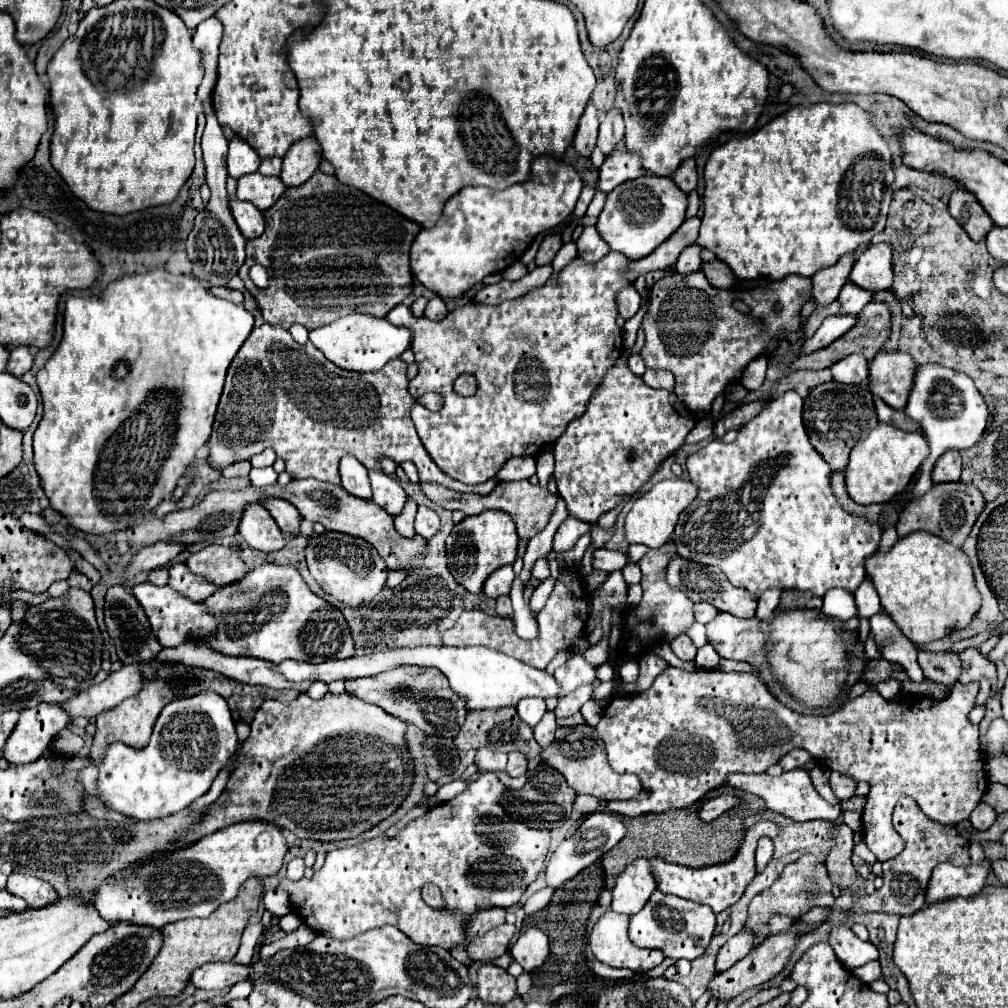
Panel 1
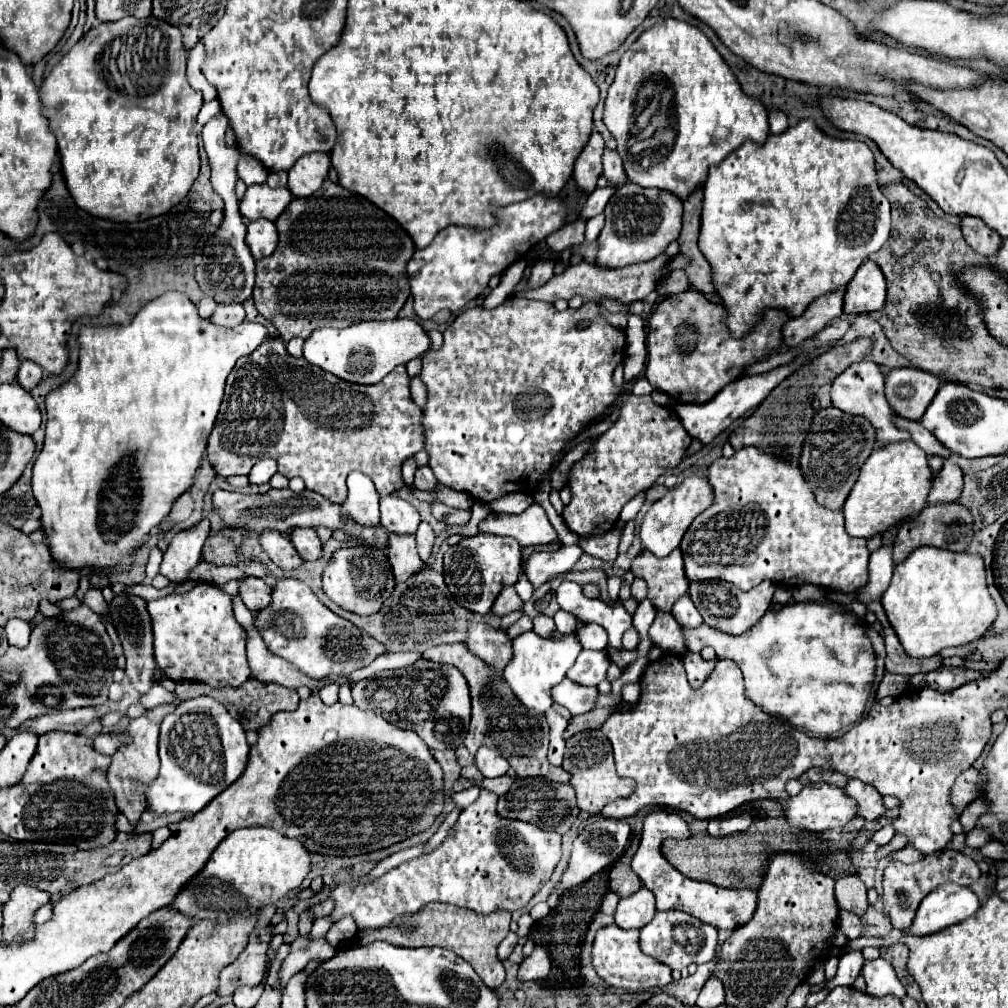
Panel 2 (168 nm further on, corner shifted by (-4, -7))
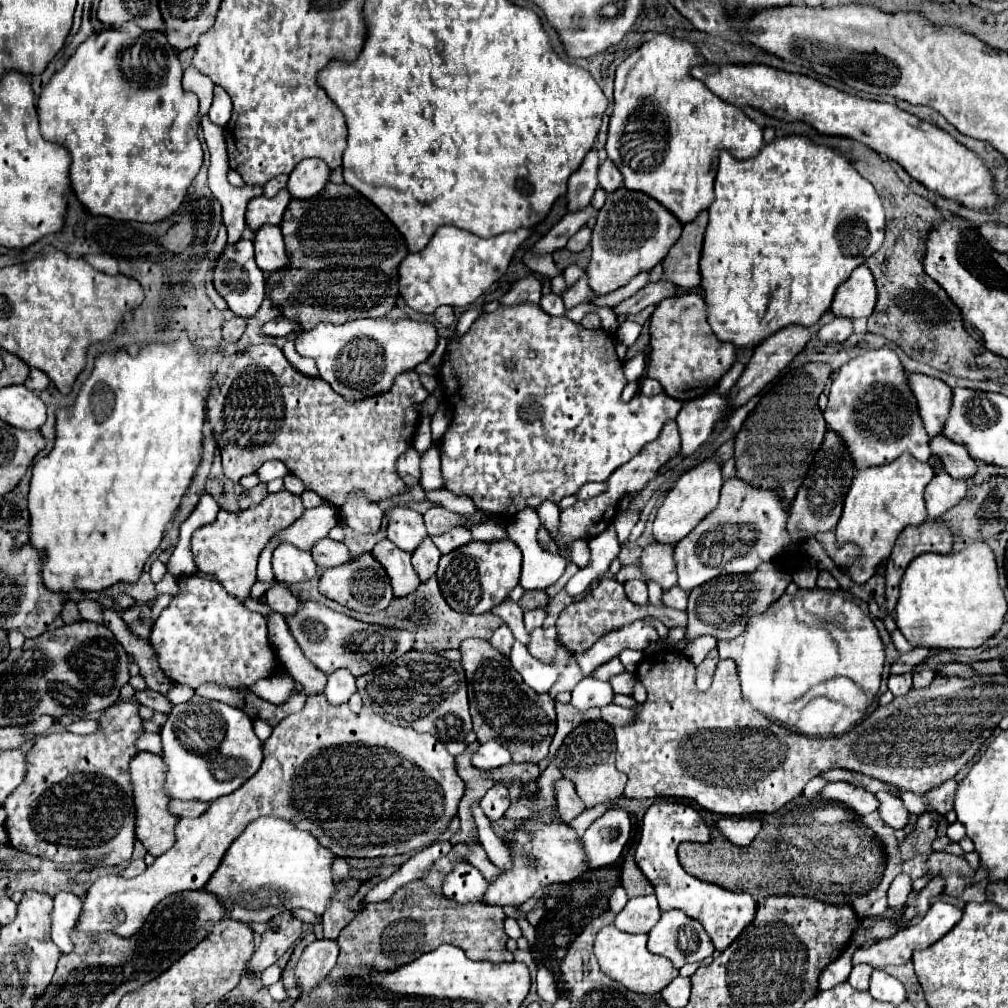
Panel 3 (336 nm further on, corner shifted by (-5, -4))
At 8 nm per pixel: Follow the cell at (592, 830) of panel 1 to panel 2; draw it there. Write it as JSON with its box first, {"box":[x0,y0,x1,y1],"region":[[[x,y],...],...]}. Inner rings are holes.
{"box":[547,818,631,910],"region":[[[597,818],[593,824],[589,824],[589,826],[575,838],[573,848],[571,848],[571,856],[569,856],[569,864],[567,864],[567,868],[565,868],[565,872],[563,872],[563,876],[561,876],[561,880],[559,880],[559,884],[557,884],[557,888],[555,888],[553,894],[549,894],[549,898],[547,898],[547,904],[551,906],[551,909],[553,910],[553,908],[557,907],[559,896],[561,896],[565,890],[569,890],[569,888],[573,888],[573,886],[577,886],[577,884],[583,884],[585,880],[589,880],[593,874],[597,874],[597,872],[603,870],[605,866],[617,862],[619,856],[621,856],[623,850],[625,850],[625,844],[627,844],[627,840],[629,840],[629,834],[631,834],[631,830],[629,830],[629,824],[627,824],[625,820]]]}

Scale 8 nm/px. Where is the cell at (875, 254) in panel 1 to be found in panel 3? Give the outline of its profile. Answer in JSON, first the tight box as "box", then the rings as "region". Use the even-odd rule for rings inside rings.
{"box":[830,265,876,317],"region":[[[866,265],[852,271],[852,275],[838,287],[830,311],[836,317],[868,317],[876,305],[876,283]]]}

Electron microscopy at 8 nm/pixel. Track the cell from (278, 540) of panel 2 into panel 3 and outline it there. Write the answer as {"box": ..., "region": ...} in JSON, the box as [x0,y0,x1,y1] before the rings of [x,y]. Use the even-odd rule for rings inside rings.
{"box":[272,543,318,583],"region":[[[280,543],[272,553],[274,579],[280,583],[302,583],[318,577],[318,565],[310,551],[302,551],[290,543]]]}

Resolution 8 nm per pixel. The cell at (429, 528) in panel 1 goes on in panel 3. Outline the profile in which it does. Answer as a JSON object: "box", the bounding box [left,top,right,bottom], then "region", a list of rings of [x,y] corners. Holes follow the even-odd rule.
{"box":[412,537,440,583],"region":[[[426,537],[424,543],[412,553],[412,567],[422,583],[426,583],[426,579],[430,579],[430,575],[436,573],[438,561],[440,561],[440,551],[430,537]]]}

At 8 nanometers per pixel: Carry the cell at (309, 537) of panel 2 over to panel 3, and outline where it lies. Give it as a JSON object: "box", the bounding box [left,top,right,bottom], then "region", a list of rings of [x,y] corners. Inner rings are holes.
{"box":[312,539,356,569],"region":[[[322,539],[312,547],[312,557],[320,569],[330,569],[338,567],[342,563],[350,563],[350,559],[356,559],[344,543],[332,541],[332,539]]]}

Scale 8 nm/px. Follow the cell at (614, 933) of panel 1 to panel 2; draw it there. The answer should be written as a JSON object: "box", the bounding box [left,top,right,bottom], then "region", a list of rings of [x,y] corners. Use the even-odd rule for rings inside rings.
{"box":[593,924,671,990],"region":[[[615,924],[601,928],[593,942],[593,966],[597,974],[611,986],[625,990],[649,990],[657,986],[667,986],[671,980],[671,968],[647,956],[639,948],[639,930],[623,930]]]}

